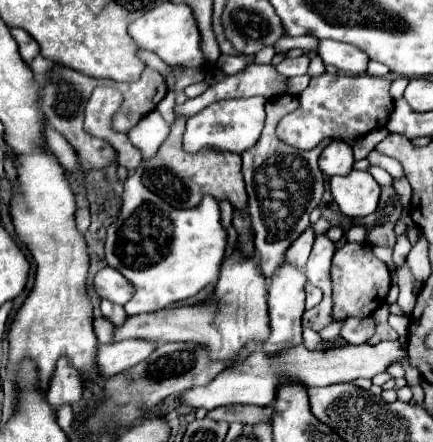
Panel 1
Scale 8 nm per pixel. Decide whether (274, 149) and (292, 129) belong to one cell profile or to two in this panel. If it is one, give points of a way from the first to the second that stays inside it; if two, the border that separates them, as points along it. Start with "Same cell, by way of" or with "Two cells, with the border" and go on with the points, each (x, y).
Two cells, with the border (299, 103), (297, 110), (286, 114), (280, 120), (276, 128), (276, 136), (282, 142), (288, 144), (288, 146), (305, 151), (312, 149)

